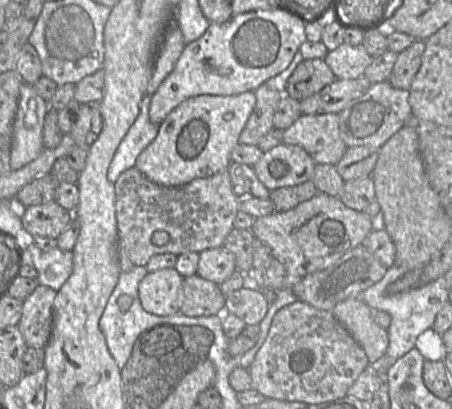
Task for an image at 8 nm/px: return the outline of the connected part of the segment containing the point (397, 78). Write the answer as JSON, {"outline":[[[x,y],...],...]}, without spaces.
{"outline":[[[416,40],[409,47],[398,53],[388,82],[397,89],[409,90],[418,72],[425,50],[425,40]]]}

